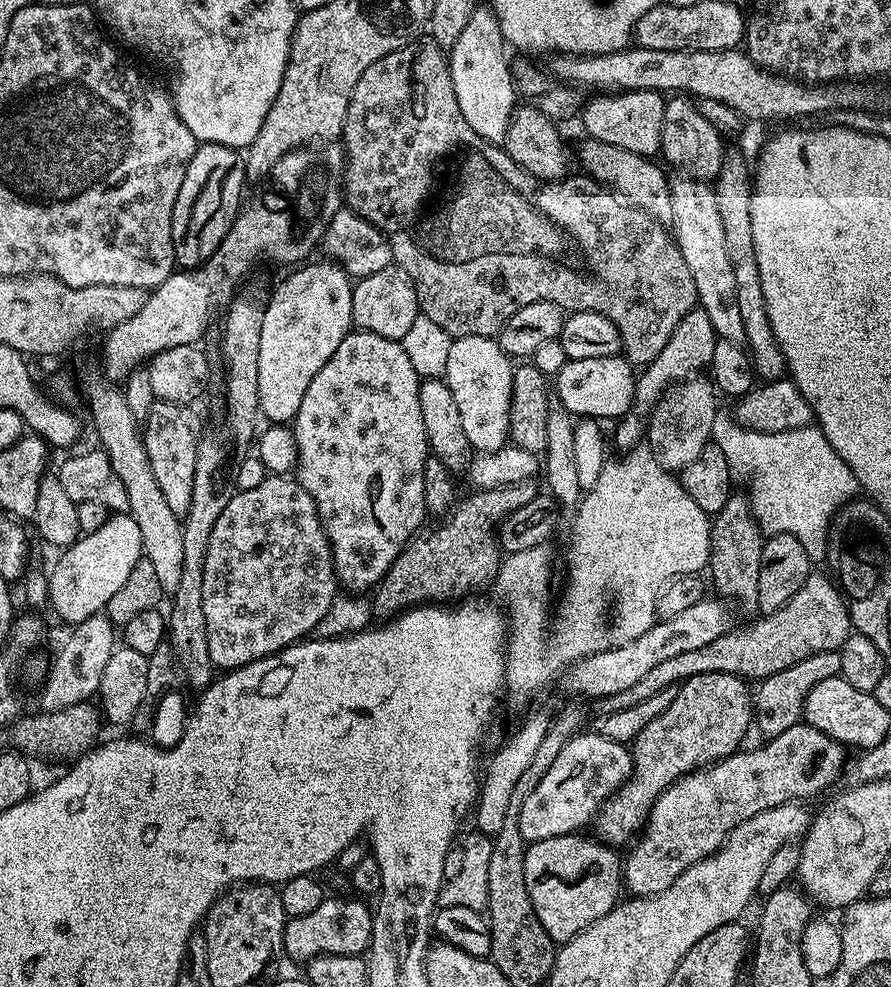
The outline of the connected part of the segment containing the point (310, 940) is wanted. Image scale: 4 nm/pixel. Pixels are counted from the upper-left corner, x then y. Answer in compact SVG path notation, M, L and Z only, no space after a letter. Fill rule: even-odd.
M325 898L310 914L293 916L284 925L284 951L307 962L313 956L354 956L367 951L372 939L372 912L358 898L332 900Z

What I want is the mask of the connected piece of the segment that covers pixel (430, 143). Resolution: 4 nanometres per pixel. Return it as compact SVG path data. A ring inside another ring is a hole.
M417 38L411 44L386 54L386 58L378 58L378 62L374 62L374 66L370 66L364 71L362 78L358 78L358 86L354 86L354 94L350 98L350 106L344 119L342 147L346 157L344 192L350 192L352 182L352 197L346 201L347 207L383 232L392 251L395 267L401 268L410 278L412 289L416 292L416 301L420 303L420 312L430 318L430 322L442 326L442 330L446 330L453 338L495 337L510 318L510 314L522 310L522 306L530 306L530 302L545 300L557 304L560 309L569 313L597 312L610 318L610 322L614 322L618 330L622 352L628 363L633 366L646 366L651 360L658 358L658 354L662 354L662 346L666 346L680 319L697 307L696 287L690 266L686 266L686 258L682 258L682 250L676 245L673 233L665 225L664 229L660 225L663 223L652 213L636 204L629 204L611 187L603 183L595 184L588 176L576 176L573 180L539 180L525 168L519 168L503 147L474 134L474 129L466 123L466 118L462 118L458 98L454 98L454 82L450 78L445 49L431 38Z

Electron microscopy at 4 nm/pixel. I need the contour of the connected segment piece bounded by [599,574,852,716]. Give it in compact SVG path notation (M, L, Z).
M809 575L807 582L800 587L798 594L794 594L794 598L790 598L790 602L786 602L786 606L761 615L761 620L754 621L746 628L737 627L726 631L707 646L674 654L674 658L666 658L659 666L654 666L654 670L647 672L638 683L630 686L630 690L603 697L599 701L601 713L609 716L626 710L639 700L645 700L655 692L672 688L698 674L725 672L743 676L748 682L759 682L770 674L776 674L778 670L789 668L794 662L802 662L802 658L839 649L850 635L851 621L848 619L847 603L839 587L825 576Z

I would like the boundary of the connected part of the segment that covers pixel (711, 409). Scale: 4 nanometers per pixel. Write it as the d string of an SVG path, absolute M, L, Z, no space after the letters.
M689 378L673 387L667 393L666 402L655 405L652 416L652 425L647 425L647 447L652 450L652 457L656 460L657 467L667 474L679 474L684 471L690 462L702 454L702 450L708 447L712 436L712 423L718 415L716 408L717 397L714 388L707 379Z

